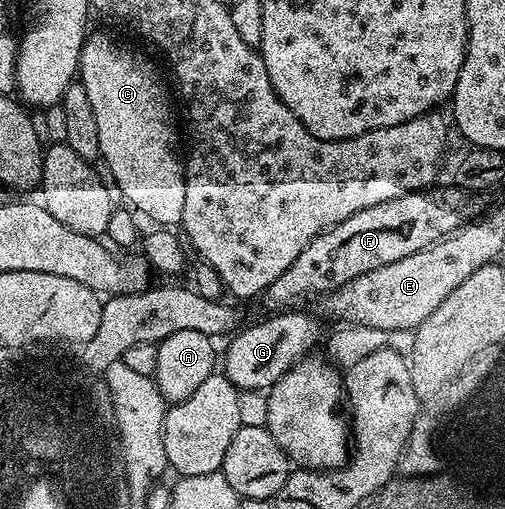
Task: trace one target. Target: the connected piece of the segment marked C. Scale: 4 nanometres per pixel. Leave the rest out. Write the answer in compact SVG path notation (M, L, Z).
M91 32L83 43L77 78L89 96L89 104L93 104L93 116L97 116L97 136L101 136L99 153L102 161L107 161L111 169L110 181L119 185L120 192L132 202L130 205L140 215L143 213L145 217L152 218L155 224L163 228L178 227L185 212L185 166L180 151L179 154L175 151L171 98L167 95L167 86L158 68L146 62L141 55L134 54L129 47L118 46L109 35Z

